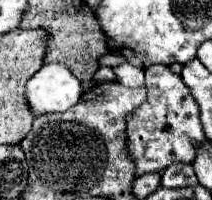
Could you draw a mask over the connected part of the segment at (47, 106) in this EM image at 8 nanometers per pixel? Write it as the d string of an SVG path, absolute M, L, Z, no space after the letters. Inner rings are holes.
M43 65L27 83L25 101L33 115L63 113L81 97L81 81L63 65Z

